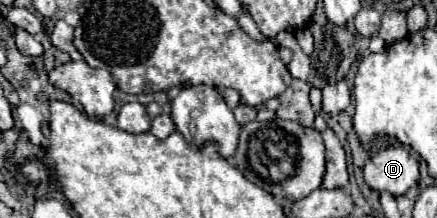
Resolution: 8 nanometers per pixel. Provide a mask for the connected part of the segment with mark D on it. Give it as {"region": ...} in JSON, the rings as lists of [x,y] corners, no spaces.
{"region":[[[389,146],[379,150],[365,164],[365,184],[375,192],[389,192],[391,196],[405,194],[419,180],[417,160],[403,146]]]}

